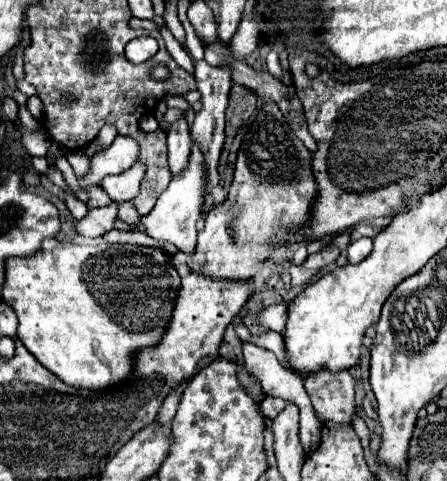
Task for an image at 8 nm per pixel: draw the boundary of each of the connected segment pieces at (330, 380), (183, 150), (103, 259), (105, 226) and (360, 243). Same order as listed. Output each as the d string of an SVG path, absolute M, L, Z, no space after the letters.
M321 368L305 378L305 390L315 412L323 420L333 420L339 424L351 424L355 412L353 384L355 382L349 370L329 372Z
M185 116L177 118L167 130L167 150L169 150L169 166L173 174L179 174L187 162L191 152L191 134Z
M67 244L63 248L39 250L37 256L11 258L5 264L5 284L1 298L13 306L19 318L17 336L25 348L59 380L69 386L103 390L115 386L135 372L135 356L139 350L159 344L175 300L181 288L177 268L169 264L163 248L121 246L121 244Z
M113 202L111 206L95 208L89 210L87 216L83 220L77 222L77 232L83 236L101 236L109 230L113 230L113 222L115 222L115 212L117 212L118 203Z
M359 238L355 242L349 244L347 248L347 258L351 264L357 264L364 260L371 252L373 247L373 241L371 238Z

